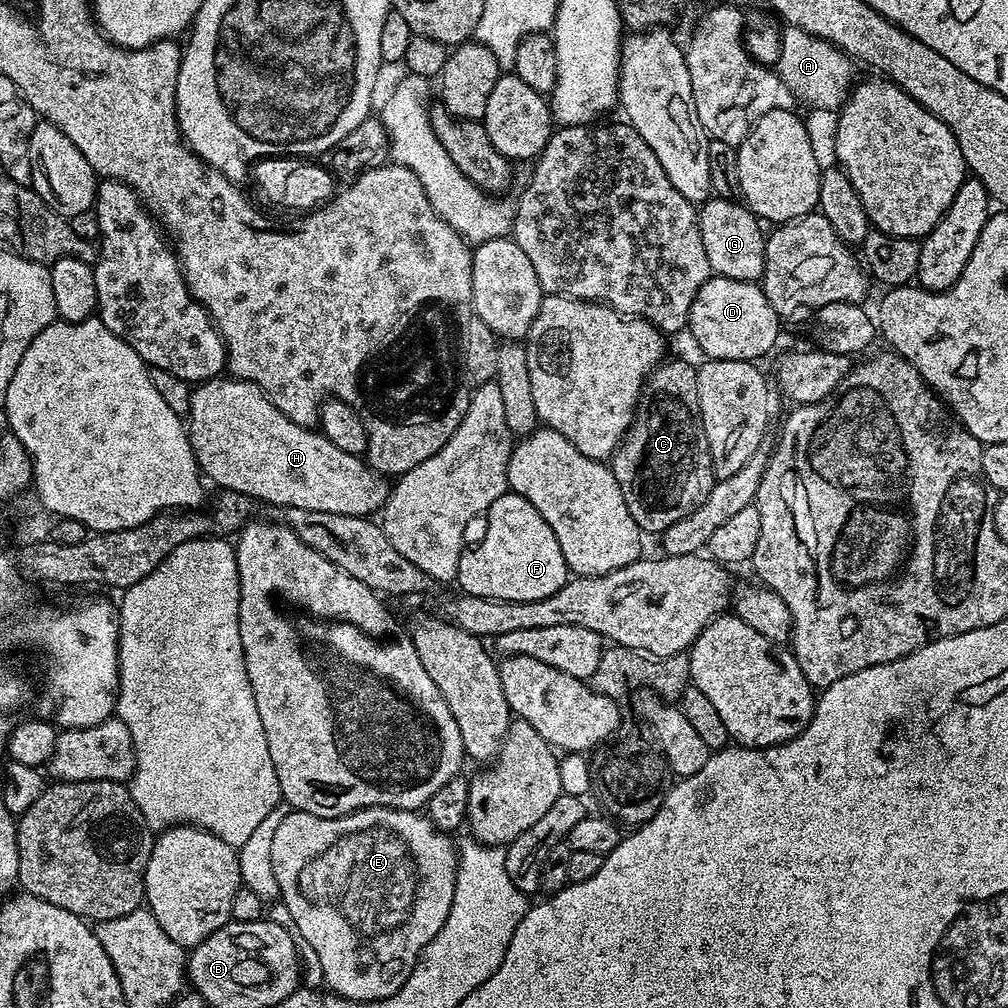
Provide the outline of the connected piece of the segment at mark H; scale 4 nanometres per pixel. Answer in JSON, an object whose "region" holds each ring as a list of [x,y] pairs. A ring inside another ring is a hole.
{"region":[[[217,378],[192,388],[186,427],[203,475],[219,487],[285,508],[322,510],[338,517],[371,517],[388,501],[390,484],[361,457],[338,450],[319,431],[295,424],[249,380]]]}

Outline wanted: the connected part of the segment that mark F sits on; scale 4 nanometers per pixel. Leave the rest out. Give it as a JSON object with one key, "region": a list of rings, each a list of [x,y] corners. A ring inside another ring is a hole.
{"region":[[[511,490],[505,492],[489,506],[487,520],[484,537],[460,554],[455,583],[461,584],[467,595],[488,596],[491,600],[541,600],[568,583],[570,573],[562,546],[558,546],[558,538],[554,538],[554,530],[550,530],[546,518],[542,518],[526,498]]]}

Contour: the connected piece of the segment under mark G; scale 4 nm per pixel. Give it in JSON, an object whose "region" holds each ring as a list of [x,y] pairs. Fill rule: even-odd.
{"region":[[[709,198],[699,205],[698,219],[702,246],[706,246],[706,258],[715,275],[753,282],[763,277],[766,232],[751,208],[735,199]]]}

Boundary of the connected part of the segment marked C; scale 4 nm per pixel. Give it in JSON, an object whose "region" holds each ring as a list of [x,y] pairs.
{"region":[[[668,358],[653,371],[650,377],[652,401],[648,404],[644,425],[640,429],[637,427],[627,437],[626,443],[610,460],[612,473],[616,475],[616,481],[622,490],[622,498],[626,498],[626,506],[641,533],[644,534],[648,534],[648,532],[663,534],[667,528],[674,526],[674,522],[688,516],[707,498],[714,483],[712,455],[708,449],[700,417],[696,370],[695,363],[687,364],[684,360]]]}

